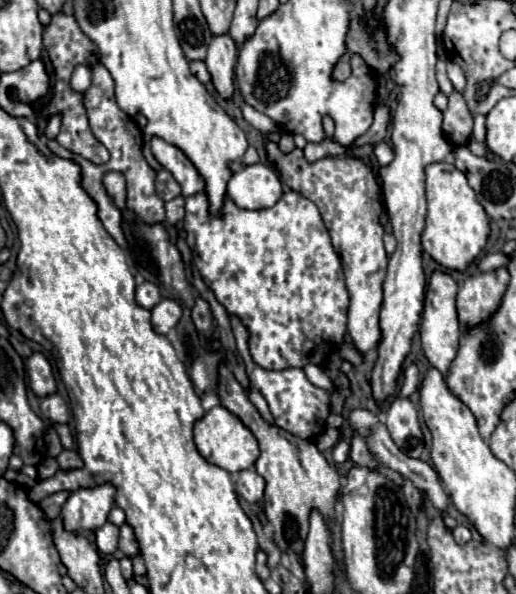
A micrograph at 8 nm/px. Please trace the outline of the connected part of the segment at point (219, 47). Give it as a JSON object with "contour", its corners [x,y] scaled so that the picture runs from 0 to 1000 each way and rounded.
{"contour":[[[444,59],[413,62],[405,86],[401,86],[397,109],[401,109],[409,136],[428,167],[448,167],[448,160],[455,153],[455,140],[452,140],[455,106],[459,106],[455,69]]]}

